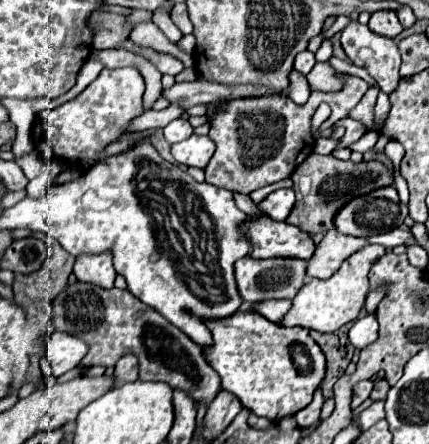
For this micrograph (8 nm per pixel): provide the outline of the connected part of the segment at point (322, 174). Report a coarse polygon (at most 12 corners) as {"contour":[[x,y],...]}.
{"contour":[[314,152],[294,170],[286,222],[328,232],[354,196],[394,184],[382,162]]}

